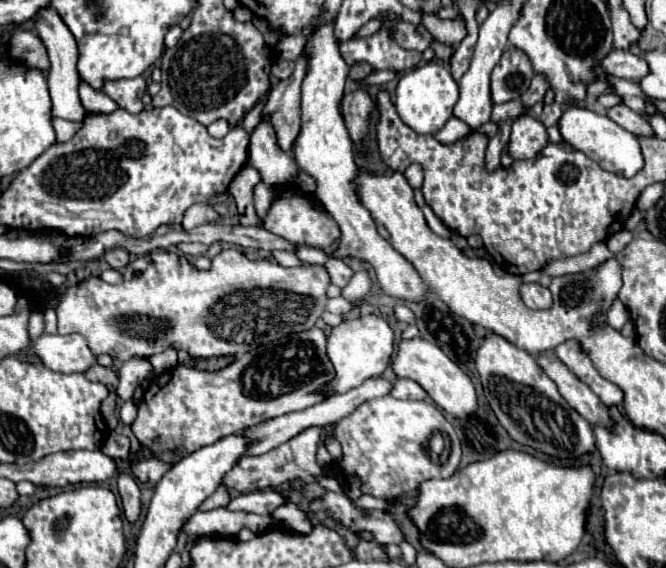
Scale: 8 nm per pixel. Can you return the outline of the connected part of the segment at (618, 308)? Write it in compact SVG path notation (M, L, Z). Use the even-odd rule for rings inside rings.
M616 300L616 302L612 304L610 312L608 312L608 324L614 326L616 330L622 330L622 326L624 326L628 320L630 320L630 314L628 314L626 306L624 306L620 300Z

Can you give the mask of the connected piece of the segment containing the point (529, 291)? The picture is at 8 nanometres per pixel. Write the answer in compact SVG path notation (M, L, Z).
M522 284L520 294L522 294L524 304L532 310L546 310L552 304L550 290L540 286L540 284Z

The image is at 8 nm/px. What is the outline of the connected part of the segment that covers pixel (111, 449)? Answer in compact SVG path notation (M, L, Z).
M112 432L112 434L108 436L108 440L102 444L100 450L102 450L106 456L114 458L114 460L122 460L122 462L130 460L130 440L128 440L126 436L116 434L116 432Z

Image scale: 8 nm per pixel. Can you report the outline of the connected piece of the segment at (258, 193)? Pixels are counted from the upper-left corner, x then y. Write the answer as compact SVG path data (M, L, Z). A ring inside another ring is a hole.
M258 182L258 184L254 186L254 210L256 210L256 216L258 216L260 222L264 220L270 204L272 204L272 200L274 200L274 196L276 196L276 190L272 190L268 184Z

